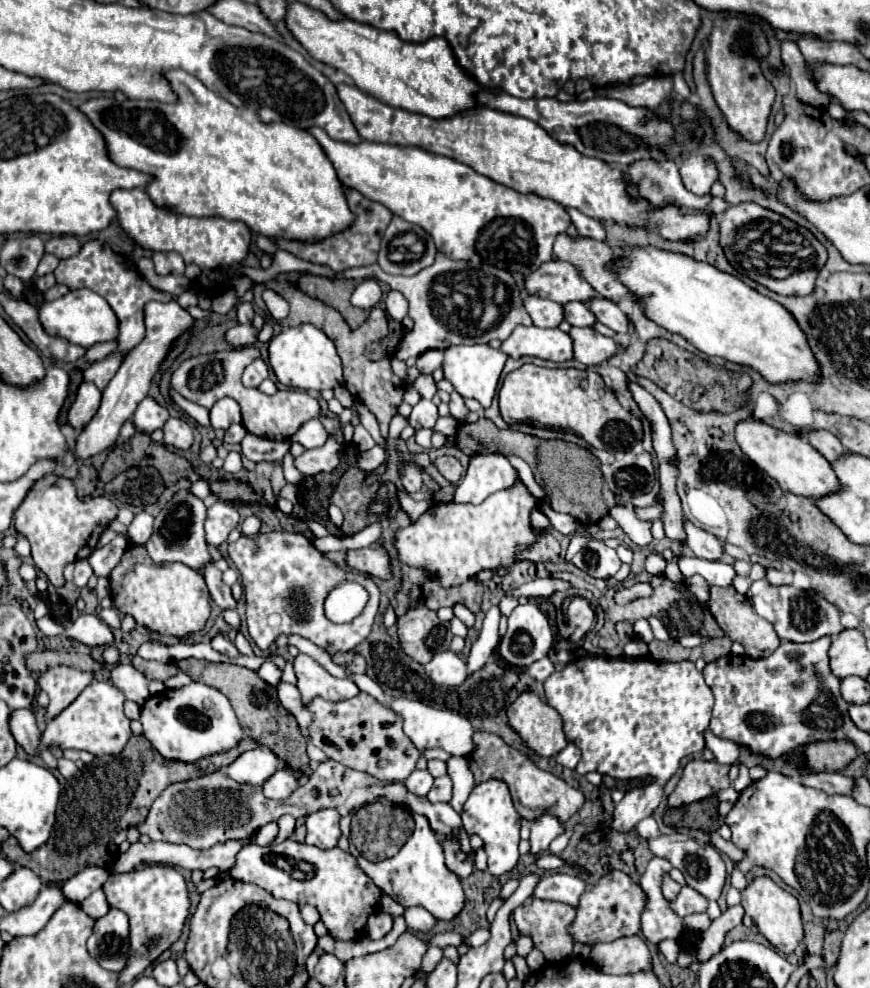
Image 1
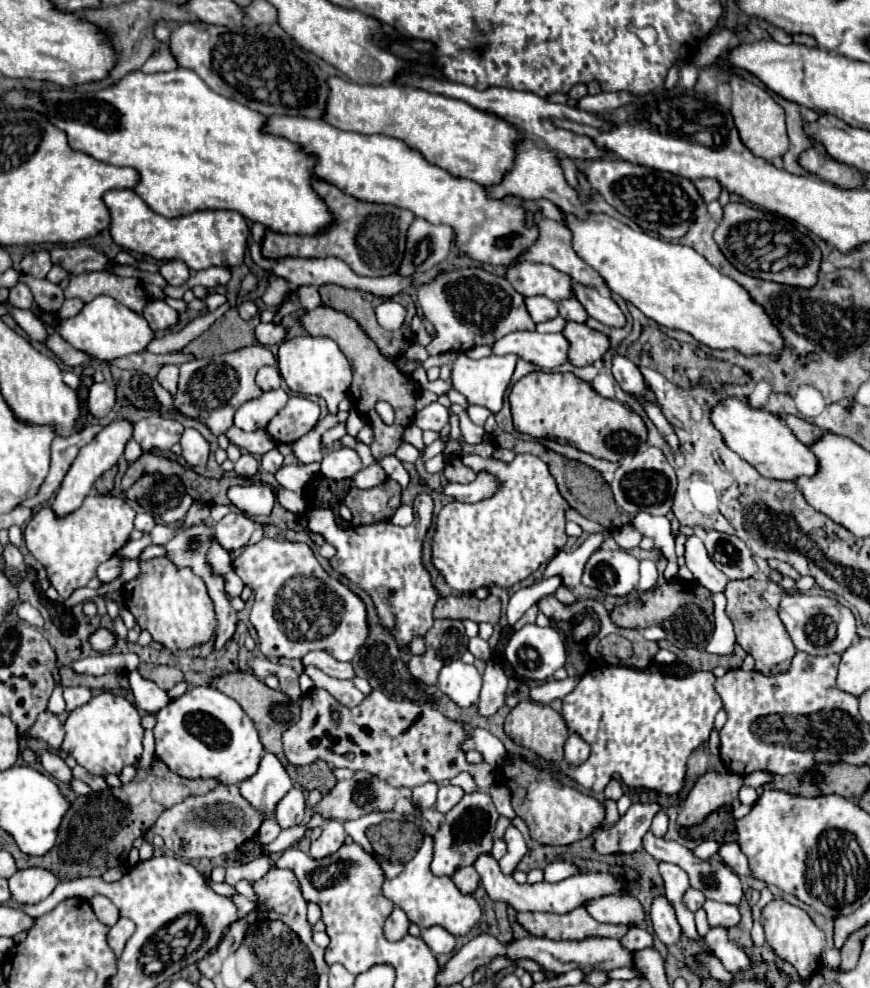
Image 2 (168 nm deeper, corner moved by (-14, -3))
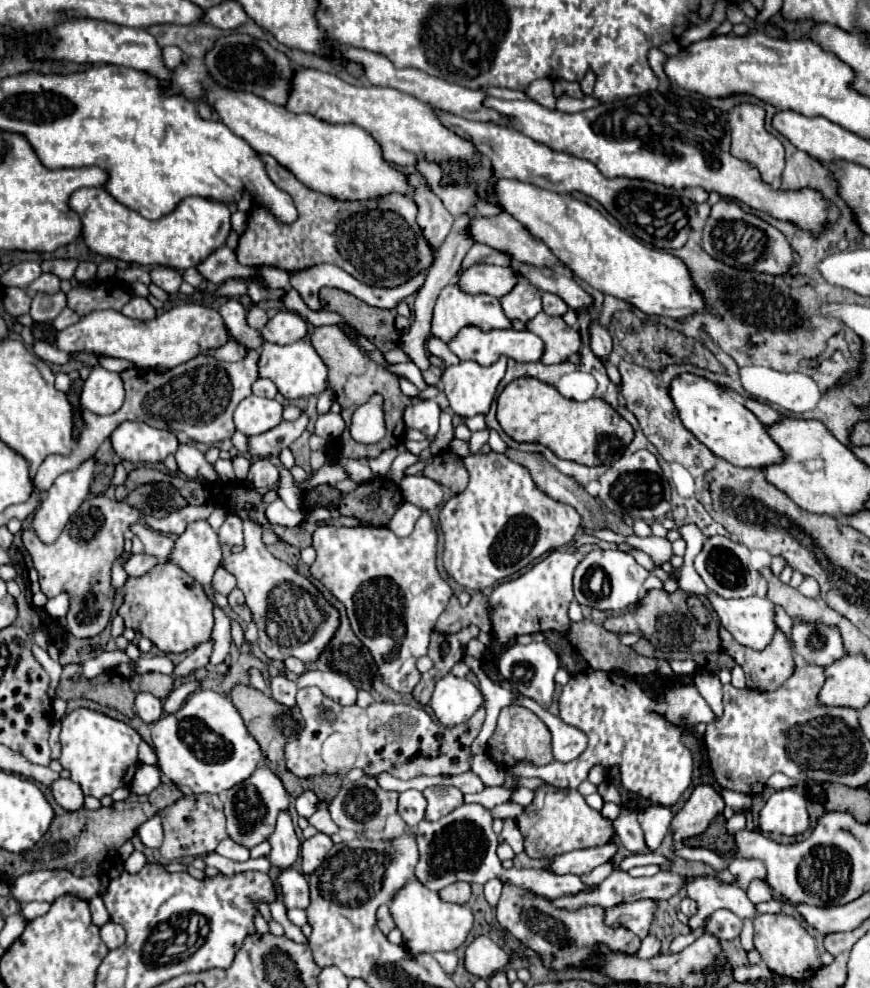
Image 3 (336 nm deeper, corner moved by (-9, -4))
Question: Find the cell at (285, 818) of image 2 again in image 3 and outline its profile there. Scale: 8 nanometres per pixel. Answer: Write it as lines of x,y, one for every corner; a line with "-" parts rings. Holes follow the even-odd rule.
289,810
279,812
277,826
275,826
275,832
269,836
269,842
271,842
271,856
269,856
271,864
275,864
281,870
293,866
293,862
299,858
301,844
295,836

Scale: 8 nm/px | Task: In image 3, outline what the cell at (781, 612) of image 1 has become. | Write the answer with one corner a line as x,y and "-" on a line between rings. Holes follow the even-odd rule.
795,620
791,630
791,642
795,654
803,656
809,664
829,666
845,656
841,632
829,624

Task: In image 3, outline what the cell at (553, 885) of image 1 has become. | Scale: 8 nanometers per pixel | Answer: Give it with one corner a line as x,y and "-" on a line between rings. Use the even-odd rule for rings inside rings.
653,900
623,902
621,906
613,906
605,910
605,924
615,926
615,928
625,926
627,930
635,932
639,938
645,938
649,932
653,910
655,910

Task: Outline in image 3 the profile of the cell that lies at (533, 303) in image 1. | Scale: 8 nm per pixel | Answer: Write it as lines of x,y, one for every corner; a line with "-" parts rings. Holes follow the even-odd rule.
523,280
509,294
505,294
501,298
501,306
509,320
529,322
543,310
541,308
541,292
537,290
537,286

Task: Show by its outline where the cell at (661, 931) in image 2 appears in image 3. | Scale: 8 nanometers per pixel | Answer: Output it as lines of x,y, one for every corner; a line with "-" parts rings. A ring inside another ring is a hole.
649,936
645,940
641,940
641,948
637,952
639,958
653,958
659,954
659,948
661,948
661,940
657,936

